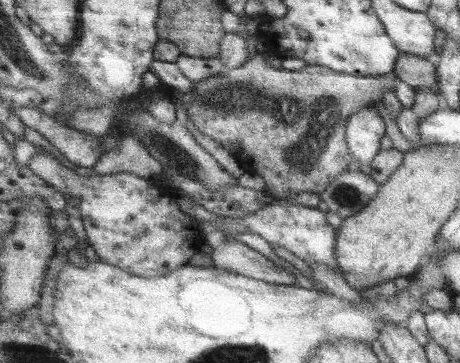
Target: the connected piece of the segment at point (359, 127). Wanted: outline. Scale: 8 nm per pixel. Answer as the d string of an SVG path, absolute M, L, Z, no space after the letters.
M372 104L348 115L345 141L353 161L360 164L360 172L371 172L369 164L380 151L379 141L384 132L384 121Z

